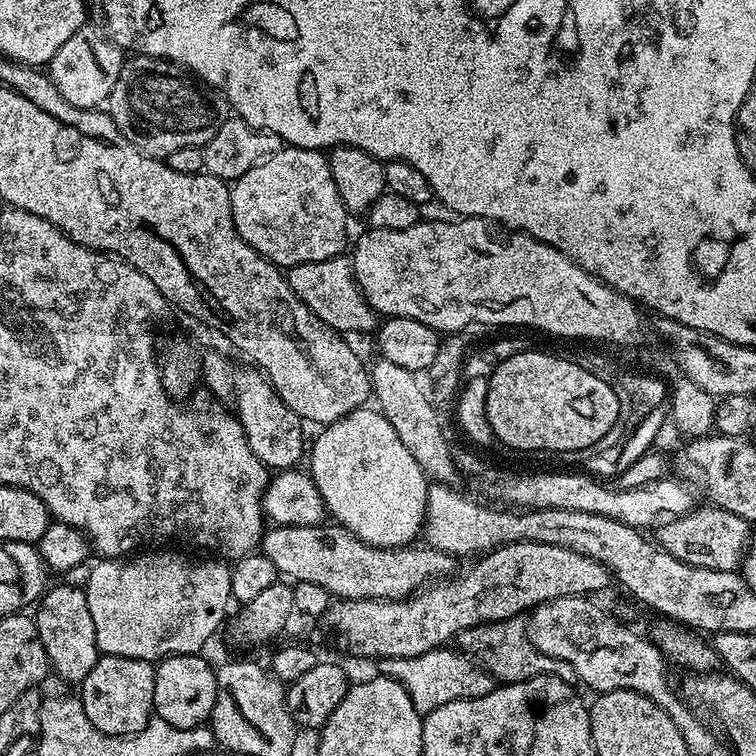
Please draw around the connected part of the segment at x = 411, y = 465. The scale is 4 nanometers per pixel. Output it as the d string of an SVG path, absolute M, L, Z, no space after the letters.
M365 406L346 414L333 424L321 427L316 441L310 444L310 475L322 494L327 515L347 532L353 532L364 544L379 548L402 548L413 543L424 527L424 511L428 501L430 481L414 462L414 454L402 446L402 438L394 434L394 426L386 422L379 410Z

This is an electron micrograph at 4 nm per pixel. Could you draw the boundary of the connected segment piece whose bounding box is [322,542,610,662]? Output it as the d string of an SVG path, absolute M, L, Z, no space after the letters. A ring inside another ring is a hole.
M538 542L503 544L476 562L469 572L429 583L406 600L333 599L324 611L322 623L332 631L337 646L352 656L365 656L373 662L399 656L414 658L445 647L468 628L517 619L554 598L591 597L596 594L592 592L602 591L608 580L610 584L610 573L602 562L562 546Z

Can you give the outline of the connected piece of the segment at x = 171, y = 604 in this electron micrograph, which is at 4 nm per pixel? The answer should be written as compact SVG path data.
M148 550L133 556L102 558L89 572L84 589L94 623L95 641L103 655L138 658L151 664L167 656L197 655L204 650L202 648L224 618L227 619L226 612L232 604L231 567L216 558L192 560L168 551L172 550Z

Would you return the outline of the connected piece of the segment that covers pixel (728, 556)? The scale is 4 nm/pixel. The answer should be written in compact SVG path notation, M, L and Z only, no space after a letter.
M696 506L683 516L665 519L658 528L658 543L674 558L690 566L735 572L741 567L744 554L748 550L749 521L738 518L738 514L730 514L730 510L722 510L715 506L707 507Z

